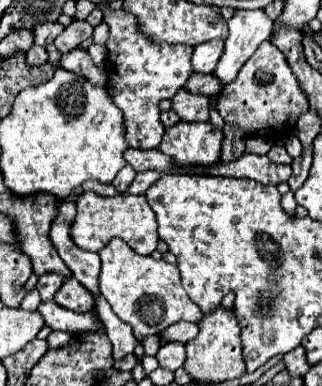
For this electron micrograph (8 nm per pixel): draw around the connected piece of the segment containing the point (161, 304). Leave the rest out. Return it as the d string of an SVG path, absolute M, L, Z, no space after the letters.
M112 239L108 243L108 247L104 247L100 251L100 259L102 259L102 271L100 271L100 293L106 297L106 301L110 303L112 311L132 327L134 331L134 337L138 341L138 347L136 347L136 355L138 357L144 357L142 353L142 339L144 337L150 337L150 335L156 335L160 331L164 331L168 325L176 323L176 321L192 321L192 323L198 323L204 315L200 311L198 305L194 305L190 301L190 297L186 295L186 291L182 289L180 285L180 271L176 265L170 265L166 261L156 261L152 257L142 257L142 255L136 255L122 239Z

